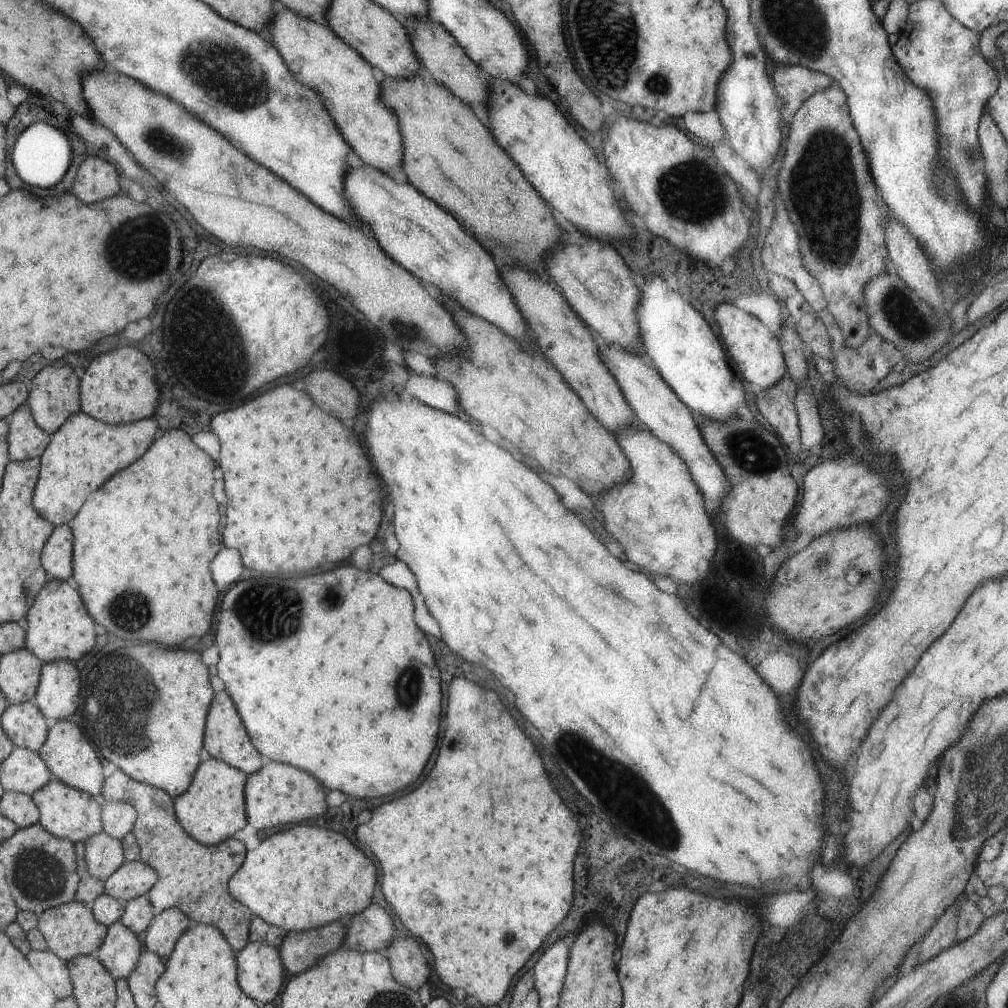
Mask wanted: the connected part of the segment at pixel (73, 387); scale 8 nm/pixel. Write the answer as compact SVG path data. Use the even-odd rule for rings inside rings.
M68 364L45 365L37 372L32 382L32 390L28 392L25 406L30 410L36 425L47 435L55 433L63 422L80 411L80 380Z

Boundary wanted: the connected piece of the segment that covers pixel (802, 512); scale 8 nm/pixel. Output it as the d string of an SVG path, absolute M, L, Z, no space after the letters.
M845 454L837 462L821 462L819 466L806 472L802 480L801 504L792 520L792 528L797 537L800 534L808 534L814 539L835 529L871 524L889 496L889 490L881 486L881 478L853 460L850 454Z

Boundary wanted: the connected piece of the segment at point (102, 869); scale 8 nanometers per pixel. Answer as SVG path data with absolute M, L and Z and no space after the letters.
M103 832L83 841L84 860L90 876L105 881L124 862L122 843Z

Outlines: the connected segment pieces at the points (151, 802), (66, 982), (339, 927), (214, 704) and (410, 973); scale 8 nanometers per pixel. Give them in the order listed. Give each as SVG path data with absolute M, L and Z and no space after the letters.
M115 768L109 776L104 778L100 795L112 802L125 802L133 807L137 816L131 826L131 833L137 842L140 850L140 858L144 864L147 864L157 874L157 882L146 893L147 900L159 914L167 908L173 907L181 910L193 924L202 923L209 926L215 926L215 929L221 932L223 938L231 949L235 952L241 950L248 942L248 929L252 918L252 913L239 902L235 901L228 892L229 878L241 867L245 859L245 846L235 838L227 838L216 846L204 846L189 837L183 828L177 822L173 810L173 800L163 790L154 788L145 783L139 783L132 780L121 770Z
M48 950L35 951L27 954L27 960L33 970L47 982L47 986L53 990L55 999L63 999L73 995L73 988L66 966L66 962L57 958Z
M345 921L301 931L286 932L277 952L285 973L297 975L317 964L319 958L343 946Z
M225 690L213 694L213 699L209 704L209 708L207 708L202 744L209 756L241 770L245 775L257 772L259 768L262 768L265 761L251 745L237 710L235 710L235 706Z
M393 938L385 948L385 958L390 966L391 976L398 984L417 991L421 984L427 982L431 968L413 938Z

